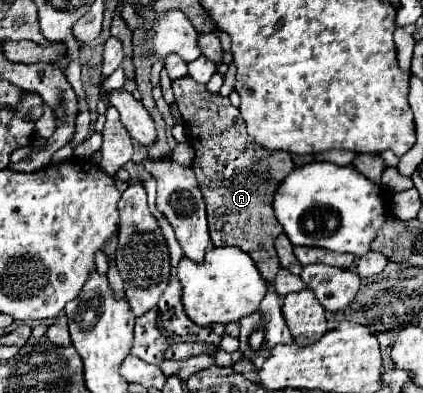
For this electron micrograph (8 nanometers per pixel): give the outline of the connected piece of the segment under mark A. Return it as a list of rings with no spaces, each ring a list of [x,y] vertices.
[[[190,75],[172,83],[176,105],[190,131],[190,143],[196,151],[192,169],[206,201],[210,237],[216,247],[238,245],[254,259],[260,275],[274,281],[280,263],[274,249],[274,239],[282,233],[272,209],[272,197],[284,177],[294,169],[286,151],[272,151],[256,145],[244,129],[240,111],[220,93],[210,93],[206,85],[192,81]]]

